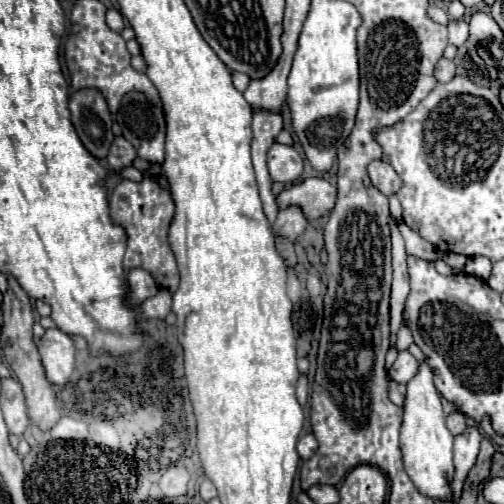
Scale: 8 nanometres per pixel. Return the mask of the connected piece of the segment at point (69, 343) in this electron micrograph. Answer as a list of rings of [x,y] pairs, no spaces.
[[[50,328],[38,340],[38,350],[42,354],[48,380],[52,384],[66,384],[76,364],[74,340],[66,332],[60,332],[58,328]]]

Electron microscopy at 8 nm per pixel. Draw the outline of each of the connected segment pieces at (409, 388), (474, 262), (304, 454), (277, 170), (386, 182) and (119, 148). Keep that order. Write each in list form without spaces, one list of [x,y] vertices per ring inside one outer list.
[[[410,344],[408,352],[418,360],[418,372],[406,384],[404,422],[400,428],[400,448],[404,454],[404,470],[408,472],[410,480],[422,494],[426,494],[434,500],[450,498],[450,480],[454,476],[454,466],[452,466],[454,436],[446,428],[440,394],[434,388],[434,372],[426,364],[424,352],[416,344]]]
[[[472,256],[472,258],[468,258],[466,268],[464,268],[466,274],[478,276],[478,278],[482,278],[482,280],[486,280],[486,278],[490,276],[490,270],[492,270],[492,262],[486,260],[484,256]]]
[[[306,434],[306,436],[302,436],[302,438],[298,440],[298,444],[296,444],[298,456],[300,456],[302,460],[310,460],[310,456],[314,456],[316,448],[318,448],[318,442],[316,442],[316,438],[314,438],[312,434]]]
[[[274,142],[268,150],[268,172],[274,182],[292,184],[302,176],[302,158],[292,146]]]
[[[376,160],[368,166],[368,174],[372,184],[384,194],[384,196],[392,196],[398,194],[402,188],[402,178],[394,172],[394,168],[382,160]]]
[[[116,136],[112,146],[110,146],[110,154],[108,154],[108,166],[112,170],[130,166],[136,160],[136,152],[134,146],[124,138],[124,136]]]

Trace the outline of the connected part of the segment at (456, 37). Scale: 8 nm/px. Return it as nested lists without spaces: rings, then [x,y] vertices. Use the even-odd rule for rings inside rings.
[[[452,20],[448,24],[448,38],[450,38],[450,44],[462,46],[468,38],[468,22],[466,20]]]

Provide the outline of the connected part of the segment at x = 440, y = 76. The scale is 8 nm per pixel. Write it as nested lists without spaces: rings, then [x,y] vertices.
[[[440,58],[438,64],[436,64],[436,70],[434,70],[434,76],[436,76],[438,82],[450,82],[456,76],[454,62],[448,60],[448,58]]]

